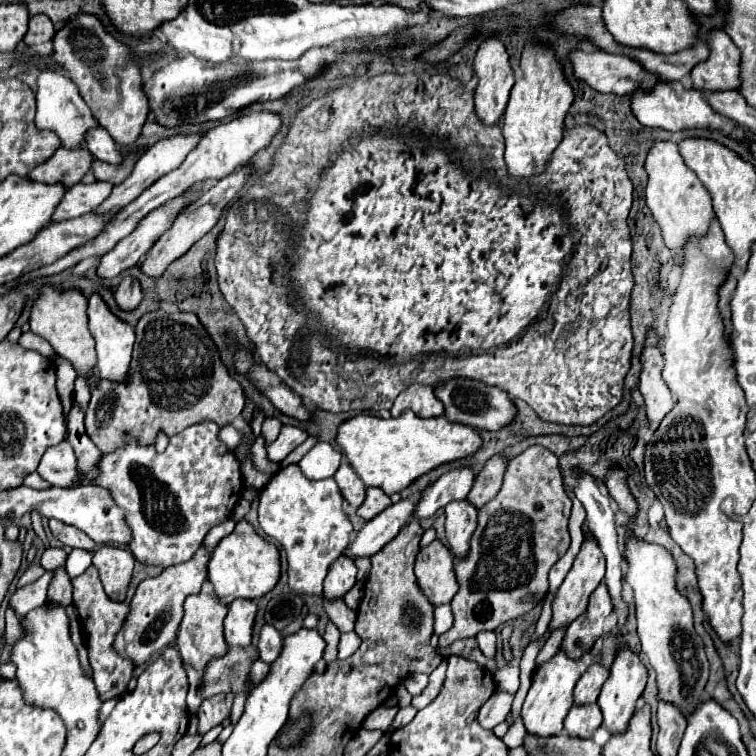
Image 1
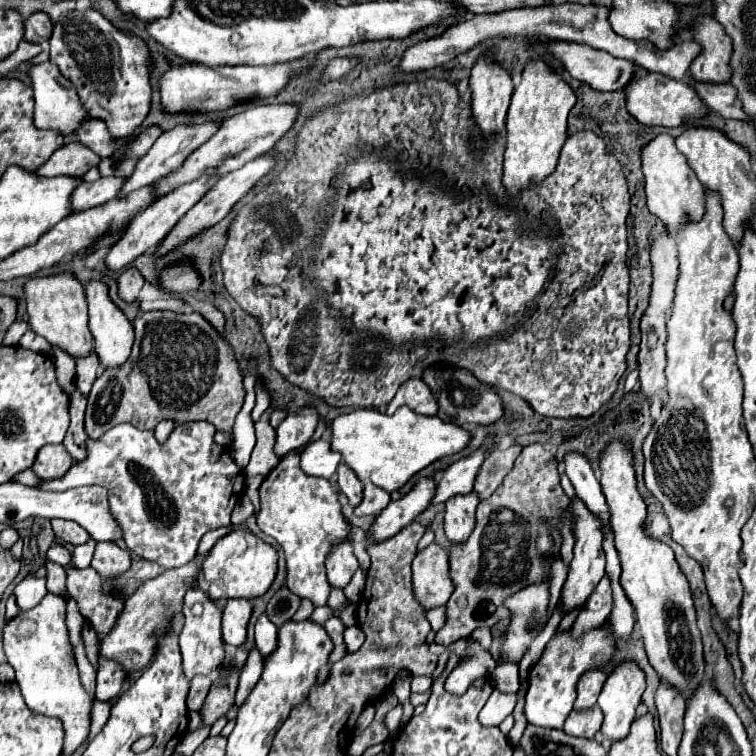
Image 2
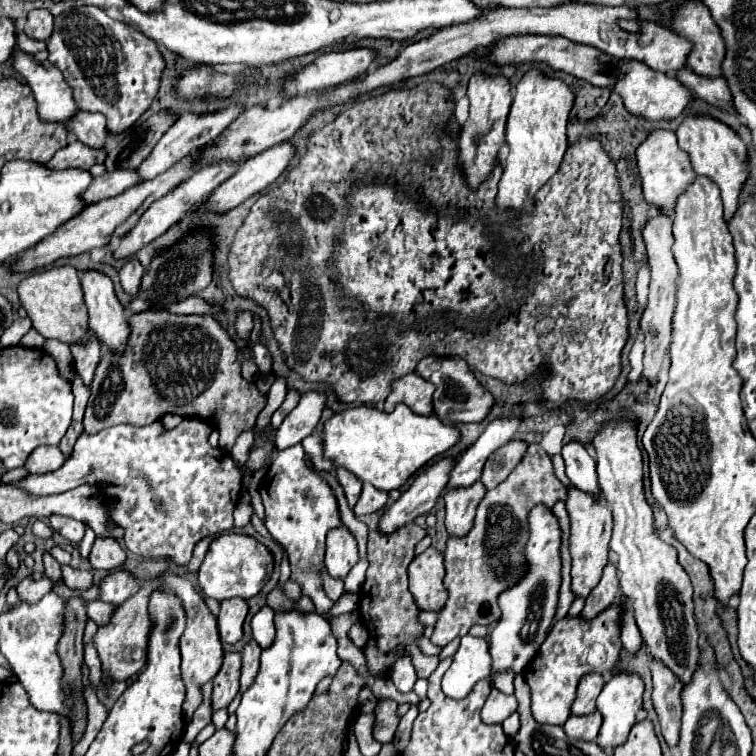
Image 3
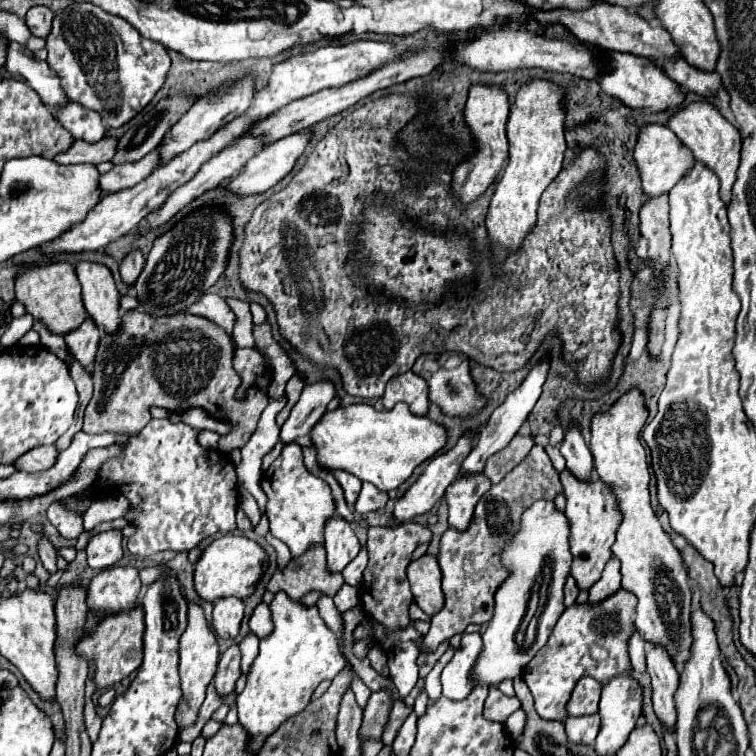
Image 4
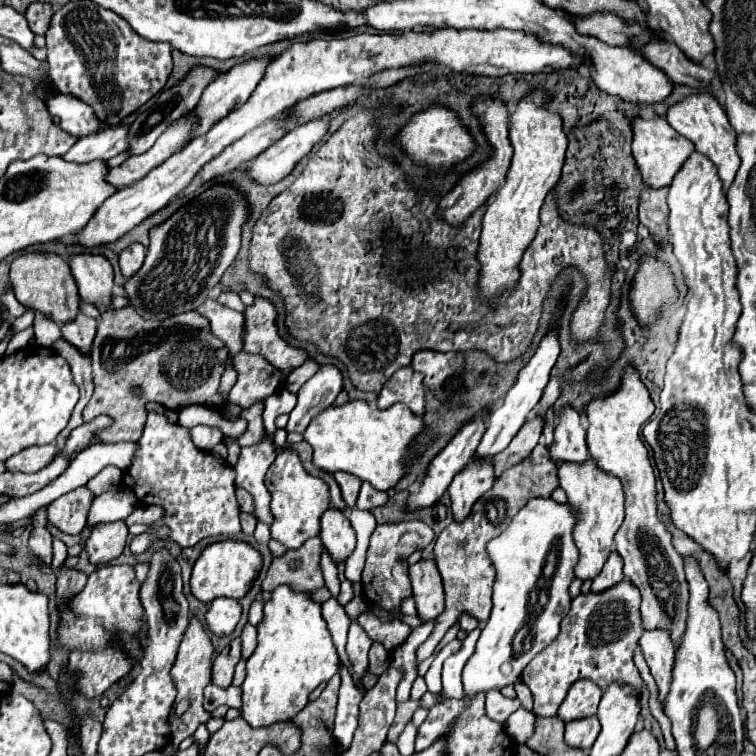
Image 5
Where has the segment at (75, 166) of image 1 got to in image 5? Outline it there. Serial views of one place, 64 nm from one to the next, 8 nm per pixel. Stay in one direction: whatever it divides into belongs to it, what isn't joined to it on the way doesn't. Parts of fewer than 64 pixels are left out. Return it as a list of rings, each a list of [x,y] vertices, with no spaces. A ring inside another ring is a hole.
[[[126,126],[102,128],[96,136],[80,138],[62,158],[68,162],[92,162],[92,160],[110,160],[122,154],[128,146]]]

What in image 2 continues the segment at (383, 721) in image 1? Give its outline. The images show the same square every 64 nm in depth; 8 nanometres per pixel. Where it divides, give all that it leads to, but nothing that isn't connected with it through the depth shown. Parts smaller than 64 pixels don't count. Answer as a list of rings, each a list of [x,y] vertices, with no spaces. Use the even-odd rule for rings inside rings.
[[[398,704],[395,708],[387,713],[384,722],[391,733],[390,735],[393,735],[397,731],[402,716],[403,708],[401,704]]]

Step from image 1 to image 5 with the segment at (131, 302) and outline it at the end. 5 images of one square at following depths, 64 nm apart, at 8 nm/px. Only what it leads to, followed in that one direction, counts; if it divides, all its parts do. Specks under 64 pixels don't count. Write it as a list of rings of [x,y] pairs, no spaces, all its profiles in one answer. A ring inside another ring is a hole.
[[[132,244],[130,248],[126,248],[120,254],[120,270],[122,270],[122,276],[124,278],[132,278],[142,268],[144,256],[146,256],[146,248],[142,244]]]

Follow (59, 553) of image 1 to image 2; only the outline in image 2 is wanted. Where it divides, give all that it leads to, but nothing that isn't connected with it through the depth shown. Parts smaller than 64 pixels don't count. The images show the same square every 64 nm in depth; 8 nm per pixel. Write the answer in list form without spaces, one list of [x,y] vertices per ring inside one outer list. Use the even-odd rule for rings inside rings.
[[[50,546],[46,552],[46,562],[56,562],[60,566],[68,566],[70,562],[70,552],[64,546]]]

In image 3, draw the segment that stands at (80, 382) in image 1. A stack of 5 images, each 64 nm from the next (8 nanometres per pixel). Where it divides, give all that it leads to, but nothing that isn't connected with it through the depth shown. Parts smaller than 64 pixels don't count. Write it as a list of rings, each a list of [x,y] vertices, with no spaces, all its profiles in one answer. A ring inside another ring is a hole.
[[[90,334],[90,340],[86,346],[74,344],[74,346],[70,346],[70,350],[72,350],[74,362],[76,362],[78,376],[84,380],[86,386],[90,386],[92,378],[94,378],[94,370],[100,362],[100,346],[96,344],[96,338]]]

